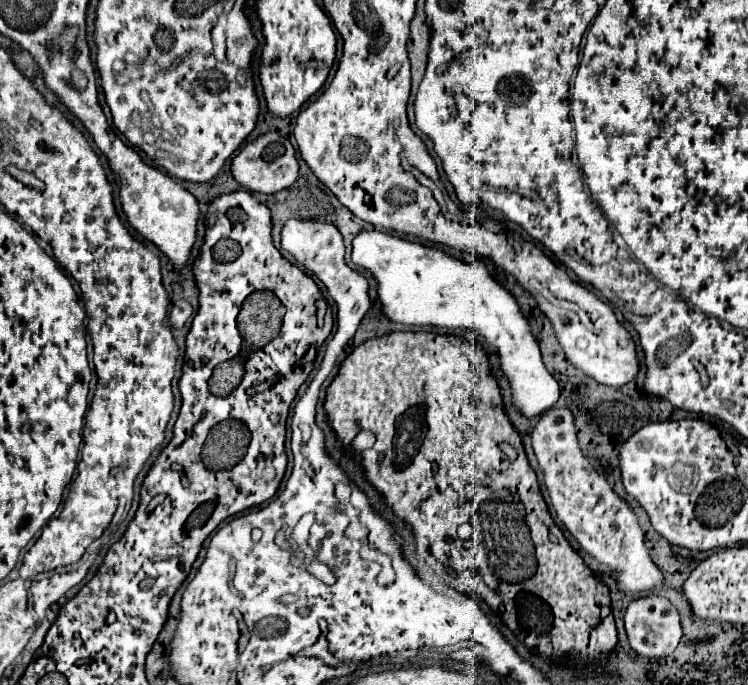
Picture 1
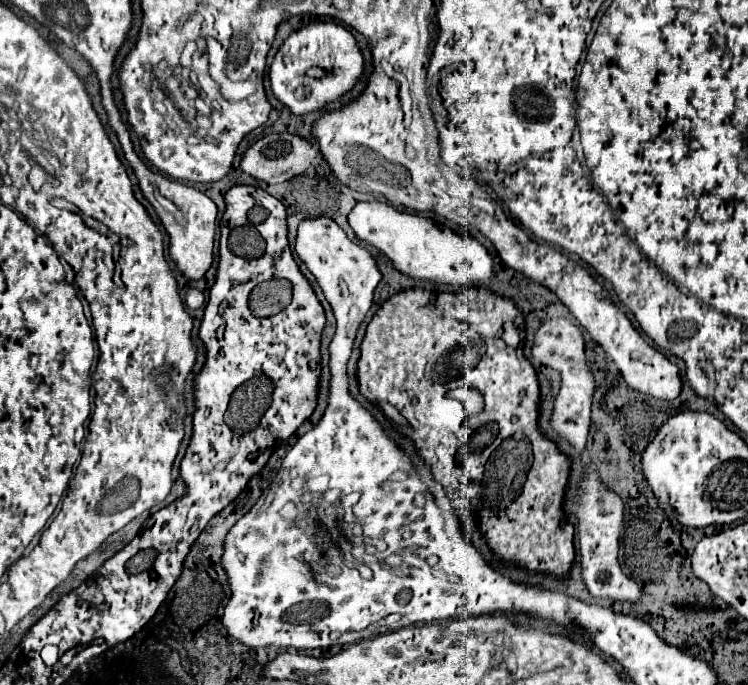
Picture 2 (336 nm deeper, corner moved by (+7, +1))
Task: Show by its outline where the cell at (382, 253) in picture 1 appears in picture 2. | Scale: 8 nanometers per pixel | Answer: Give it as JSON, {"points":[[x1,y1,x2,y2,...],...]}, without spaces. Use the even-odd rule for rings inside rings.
{"points":[[359,202,349,212,349,226,357,240,379,248,401,274,415,280,469,288,489,284,495,276,489,252,475,238,463,238,449,228,439,228,429,218,397,212,385,202]]}

